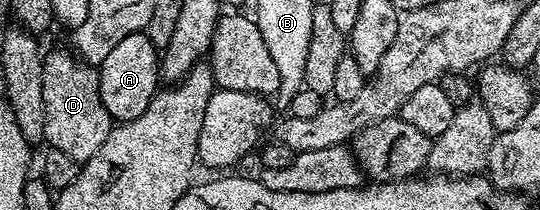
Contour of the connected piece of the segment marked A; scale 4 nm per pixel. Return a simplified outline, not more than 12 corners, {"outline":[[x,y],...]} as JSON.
{"outline":[[143,32],[98,68],[111,119],[143,114],[160,84],[160,56]]}

